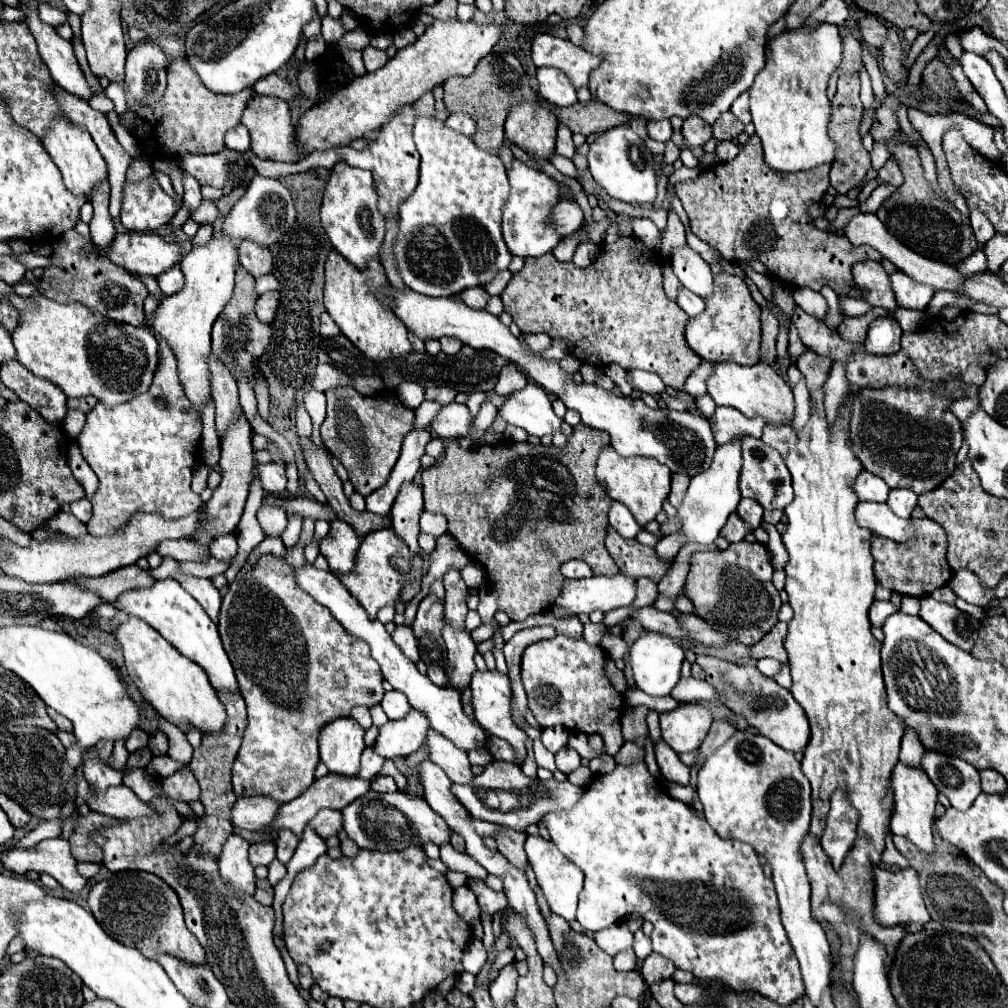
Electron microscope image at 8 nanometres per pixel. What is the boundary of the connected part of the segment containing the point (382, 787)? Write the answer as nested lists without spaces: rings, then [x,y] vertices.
[[[378,776],[372,782],[372,790],[376,790],[376,792],[396,792],[398,786],[396,786],[396,782],[394,782],[392,776]]]

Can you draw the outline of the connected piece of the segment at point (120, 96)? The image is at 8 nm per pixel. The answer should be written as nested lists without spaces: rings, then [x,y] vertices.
[[[111,82],[103,92],[112,100],[112,102],[114,102],[114,110],[118,115],[127,111],[128,106],[125,100],[124,90],[119,84]]]

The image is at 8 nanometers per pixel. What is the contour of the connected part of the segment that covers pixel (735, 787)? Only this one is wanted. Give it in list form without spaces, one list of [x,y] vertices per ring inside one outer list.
[[[736,732],[702,764],[698,772],[698,798],[704,806],[708,824],[722,838],[748,842],[758,854],[766,854],[766,860],[772,866],[782,924],[800,962],[806,996],[818,1006],[822,994],[830,990],[832,984],[832,960],[824,928],[812,916],[810,882],[800,854],[800,842],[806,836],[812,818],[810,782],[802,774],[800,762],[792,752],[782,750],[770,738],[752,732]]]

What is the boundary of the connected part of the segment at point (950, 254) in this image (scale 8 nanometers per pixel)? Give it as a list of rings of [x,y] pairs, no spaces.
[[[892,144],[892,156],[900,160],[900,168],[904,172],[904,184],[892,194],[876,212],[876,216],[884,222],[888,232],[892,232],[904,246],[918,252],[920,256],[944,262],[958,264],[978,250],[978,240],[970,226],[970,220],[956,210],[956,206],[948,200],[942,200],[934,188],[924,178],[924,168],[918,156],[918,150],[906,144]]]

